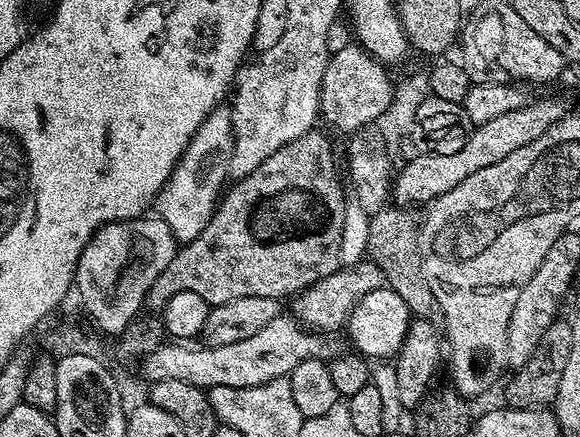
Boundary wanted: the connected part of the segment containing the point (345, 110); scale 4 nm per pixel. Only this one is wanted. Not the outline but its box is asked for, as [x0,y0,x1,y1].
[320,43,395,135]

